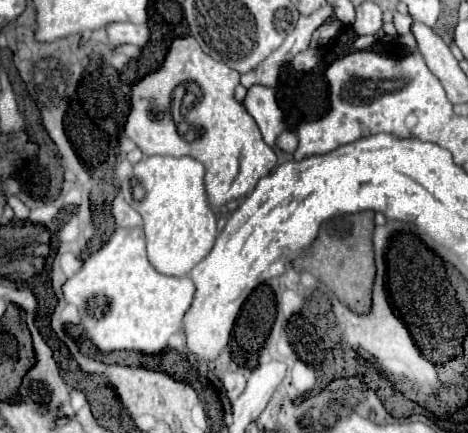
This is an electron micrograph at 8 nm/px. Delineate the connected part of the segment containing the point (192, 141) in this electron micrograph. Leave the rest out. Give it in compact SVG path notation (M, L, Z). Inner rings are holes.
M176 37L162 61L162 65L144 75L140 81L130 85L130 113L126 117L124 135L132 139L140 151L150 155L172 155L172 157L194 157L196 161L202 161L206 167L206 195L208 203L218 207L224 205L230 199L242 199L248 193L252 193L254 185L266 177L274 165L276 165L276 153L272 147L268 147L262 141L262 135L254 123L254 119L246 113L242 103L234 99L234 87L240 83L240 73L230 69L228 65L222 65L214 61L212 57L206 57L202 53L202 47L198 41L188 37Z

